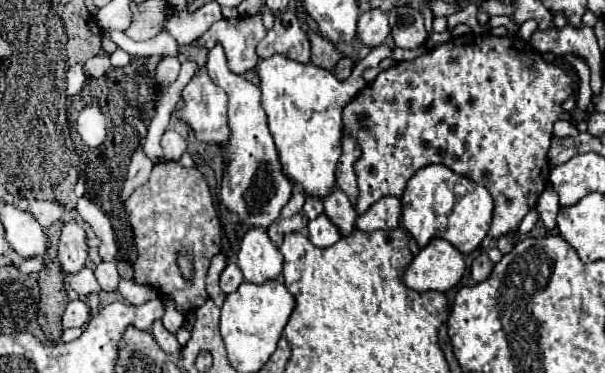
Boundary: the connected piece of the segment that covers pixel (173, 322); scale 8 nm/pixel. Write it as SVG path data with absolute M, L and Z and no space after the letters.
M164 299L164 303L166 303L168 311L164 313L162 323L164 323L164 327L166 327L170 333L178 333L178 331L184 327L184 321L186 321L186 319L172 307L172 301L170 301L170 299Z

